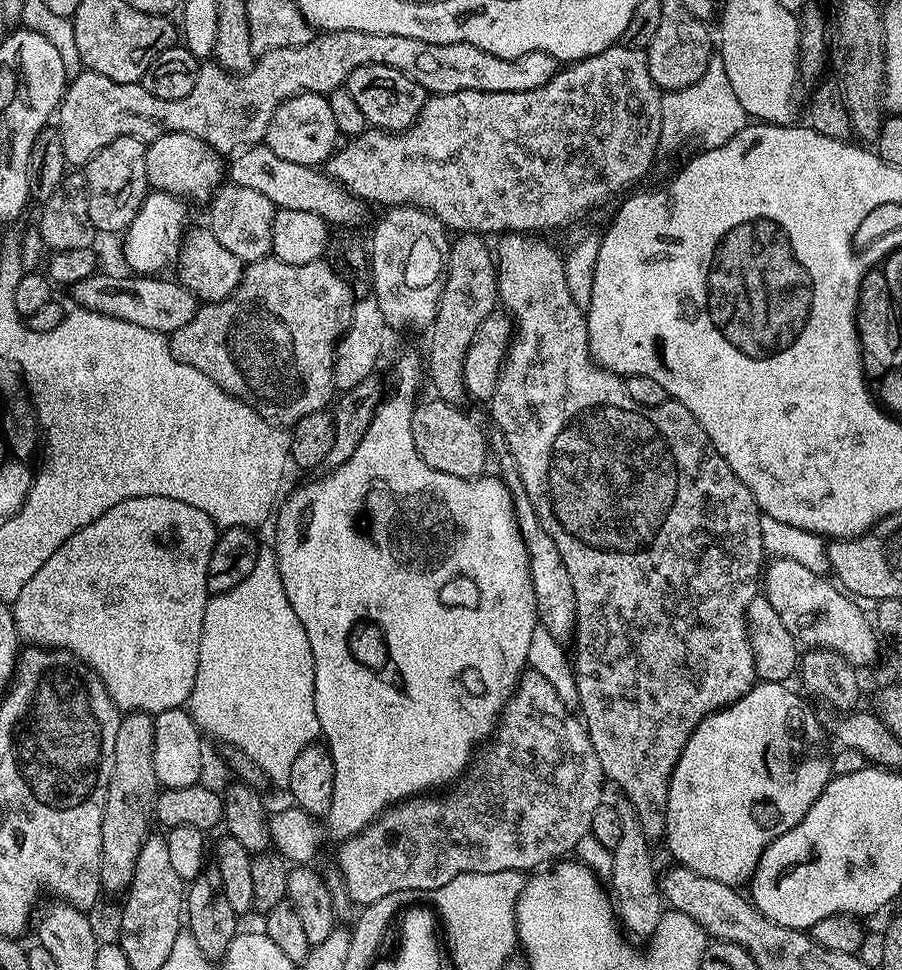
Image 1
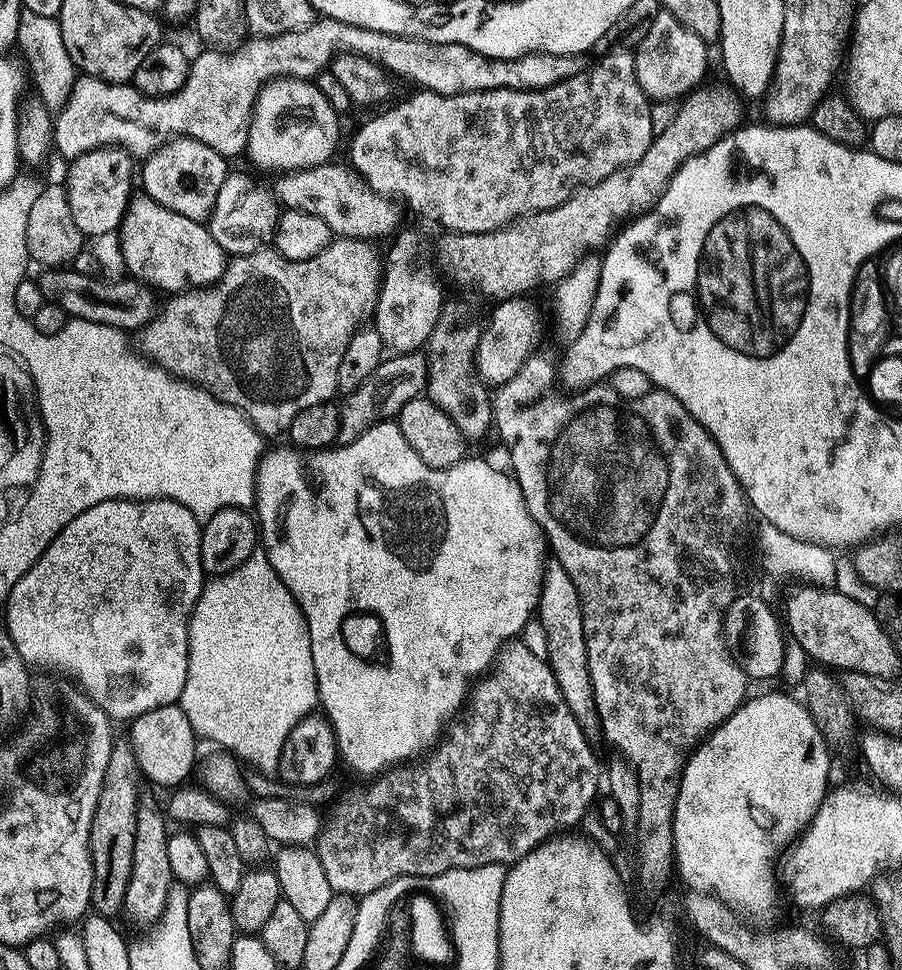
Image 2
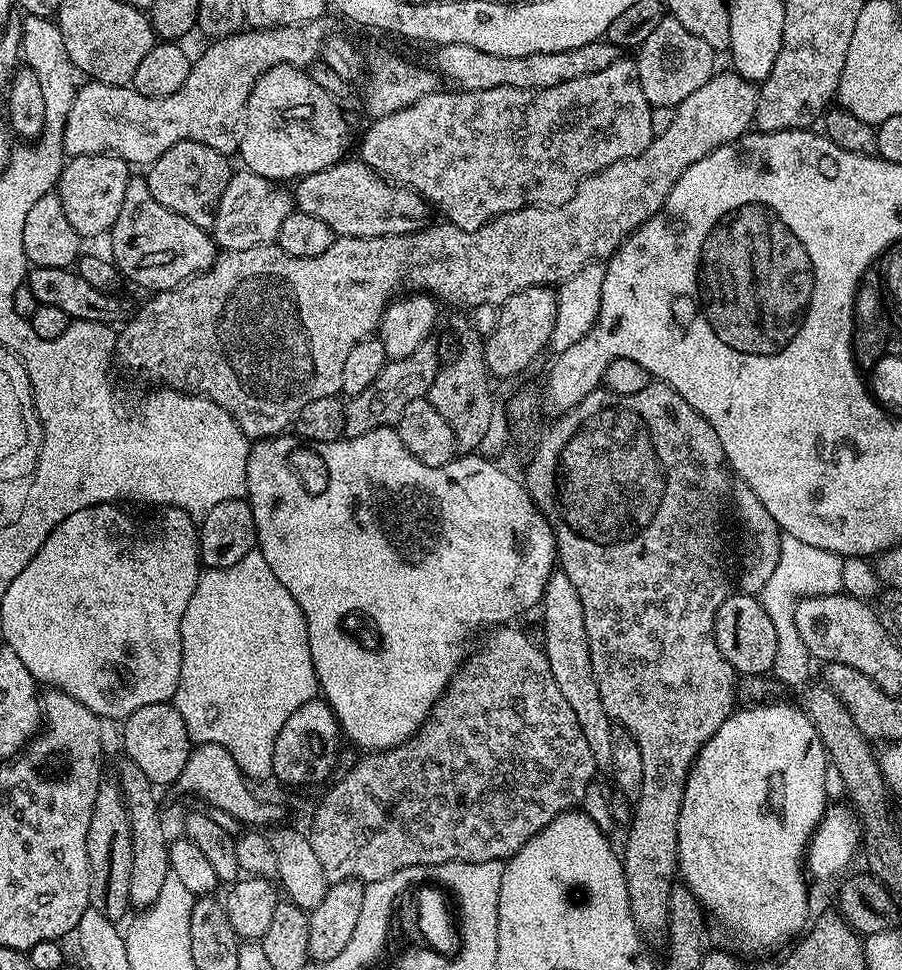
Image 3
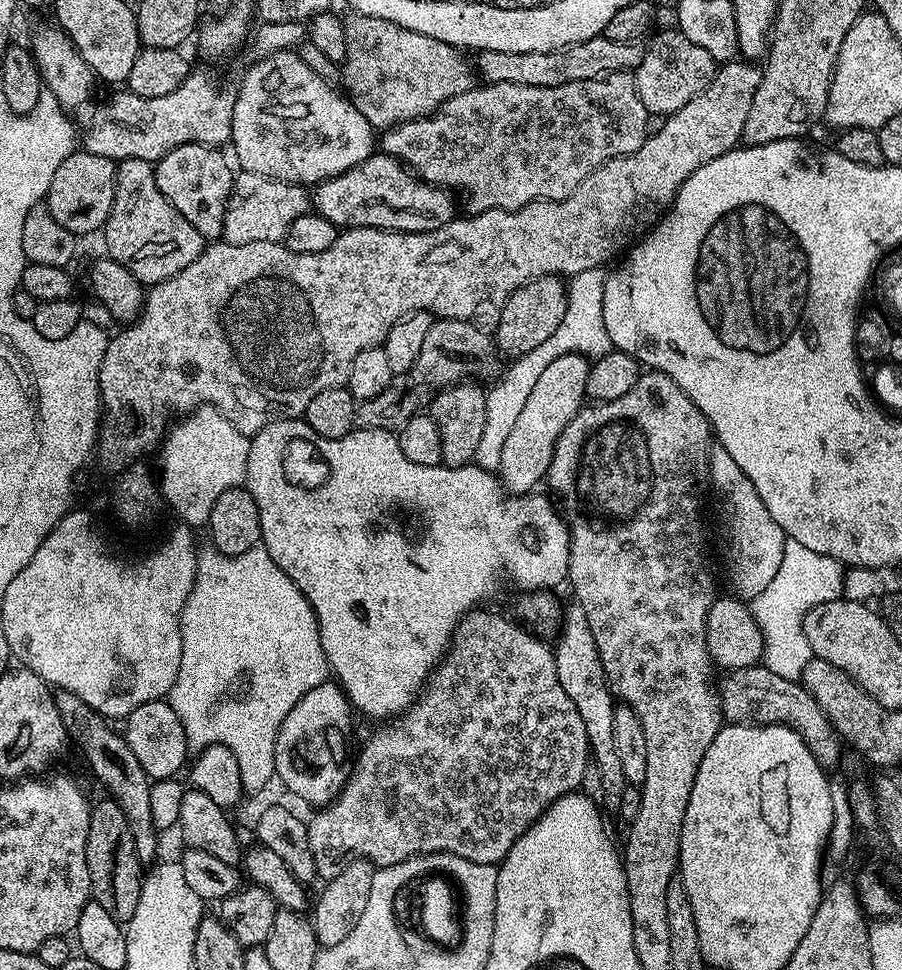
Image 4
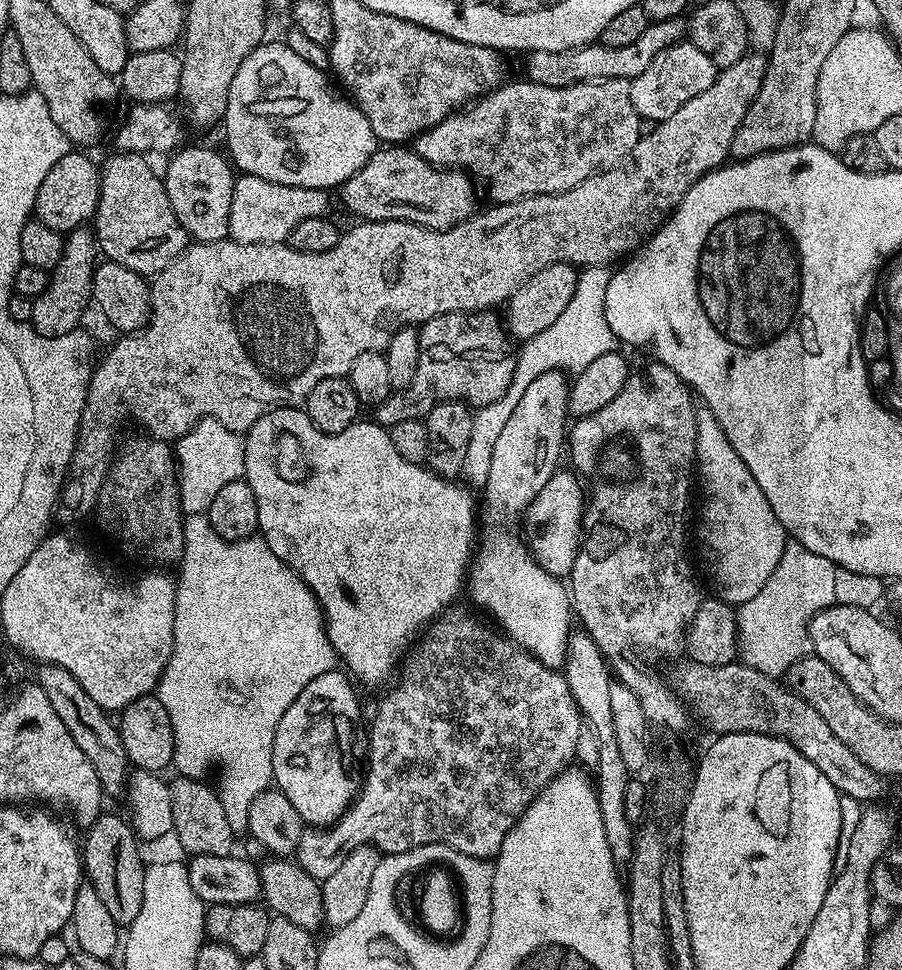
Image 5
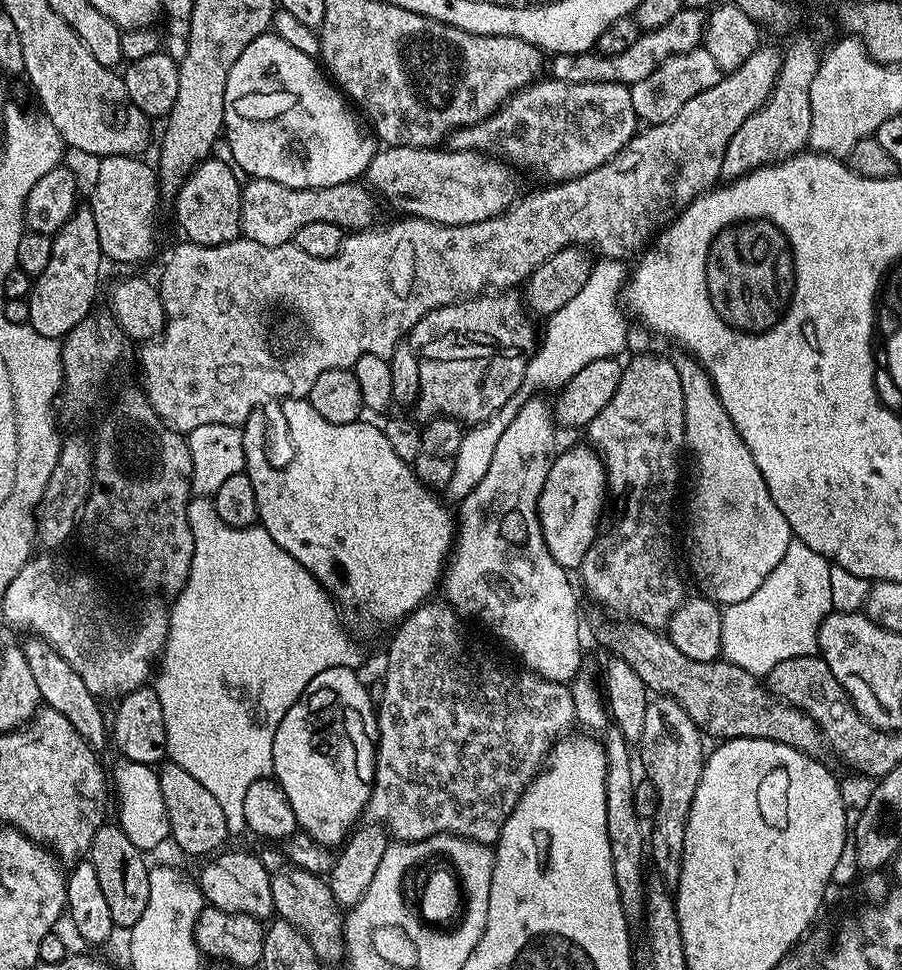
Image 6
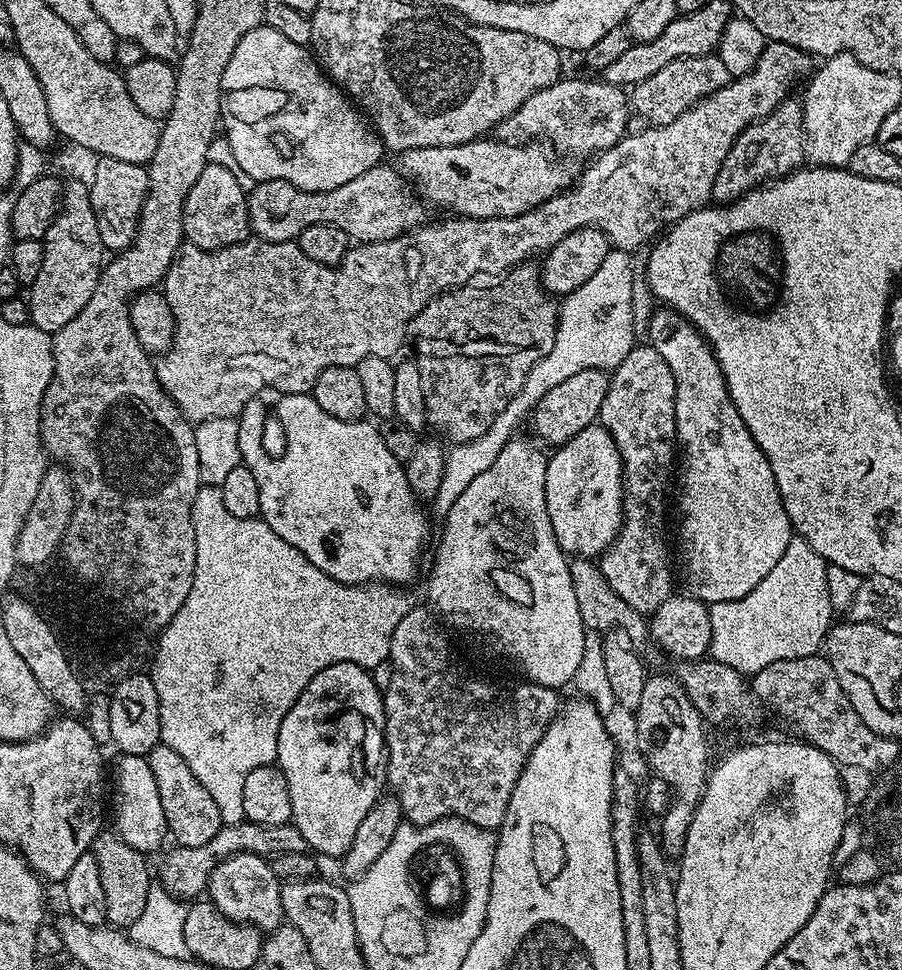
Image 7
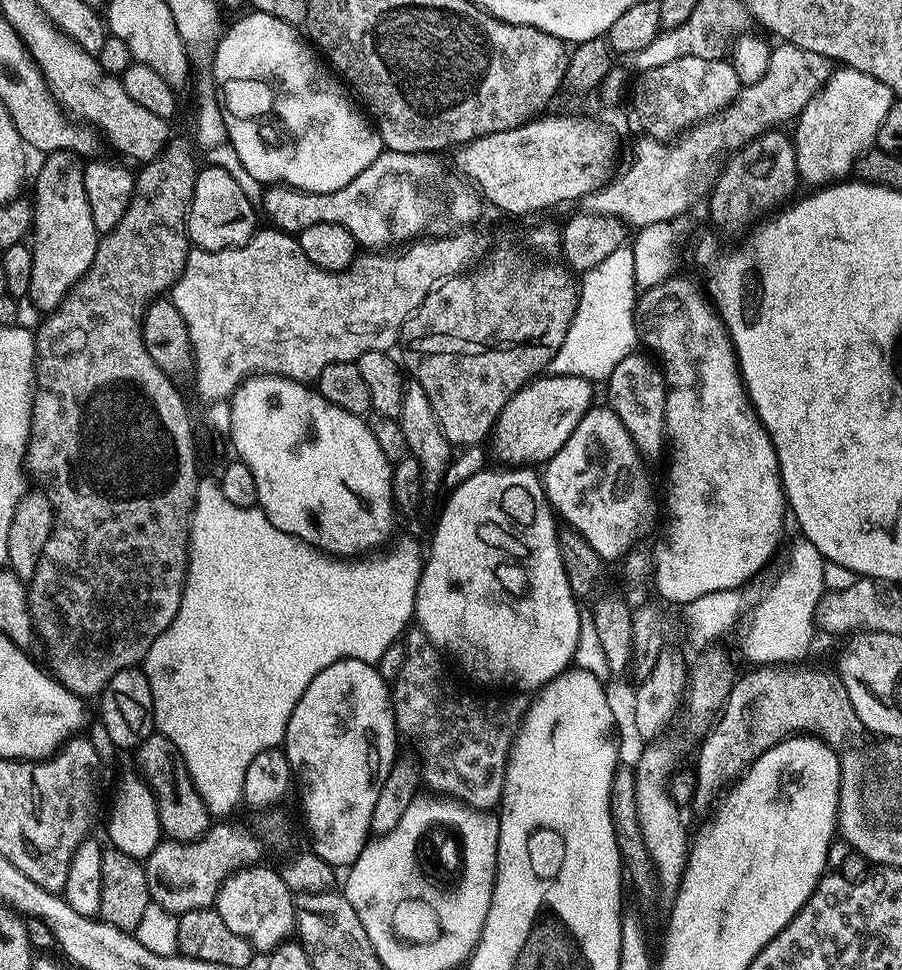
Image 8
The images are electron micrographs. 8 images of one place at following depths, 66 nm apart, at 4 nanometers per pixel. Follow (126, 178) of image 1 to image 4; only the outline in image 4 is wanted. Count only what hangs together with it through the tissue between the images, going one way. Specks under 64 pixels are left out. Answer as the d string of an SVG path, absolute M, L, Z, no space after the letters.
M80 148L74 150L55 170L44 203L55 221L72 235L103 229L113 206L115 161L90 154Z

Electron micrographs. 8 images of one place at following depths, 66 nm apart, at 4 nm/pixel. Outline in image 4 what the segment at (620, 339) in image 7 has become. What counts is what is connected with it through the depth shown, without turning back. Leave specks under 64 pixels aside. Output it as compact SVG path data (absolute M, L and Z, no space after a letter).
M591 268L582 270L576 276L567 281L568 301L566 302L566 312L562 314L562 322L558 322L558 330L542 342L542 346L534 346L526 354L515 357L512 364L504 372L504 377L491 389L487 389L484 397L486 406L486 422L482 426L482 438L478 441L476 450L476 467L485 468L490 473L495 473L500 466L500 454L502 452L502 442L506 442L507 435L510 434L511 427L514 426L514 418L522 412L522 402L526 394L538 382L542 370L554 358L574 354L579 352L582 356L595 358L603 356L605 352L612 348L612 339L606 334L606 326L602 318L602 298L604 297L604 268Z

